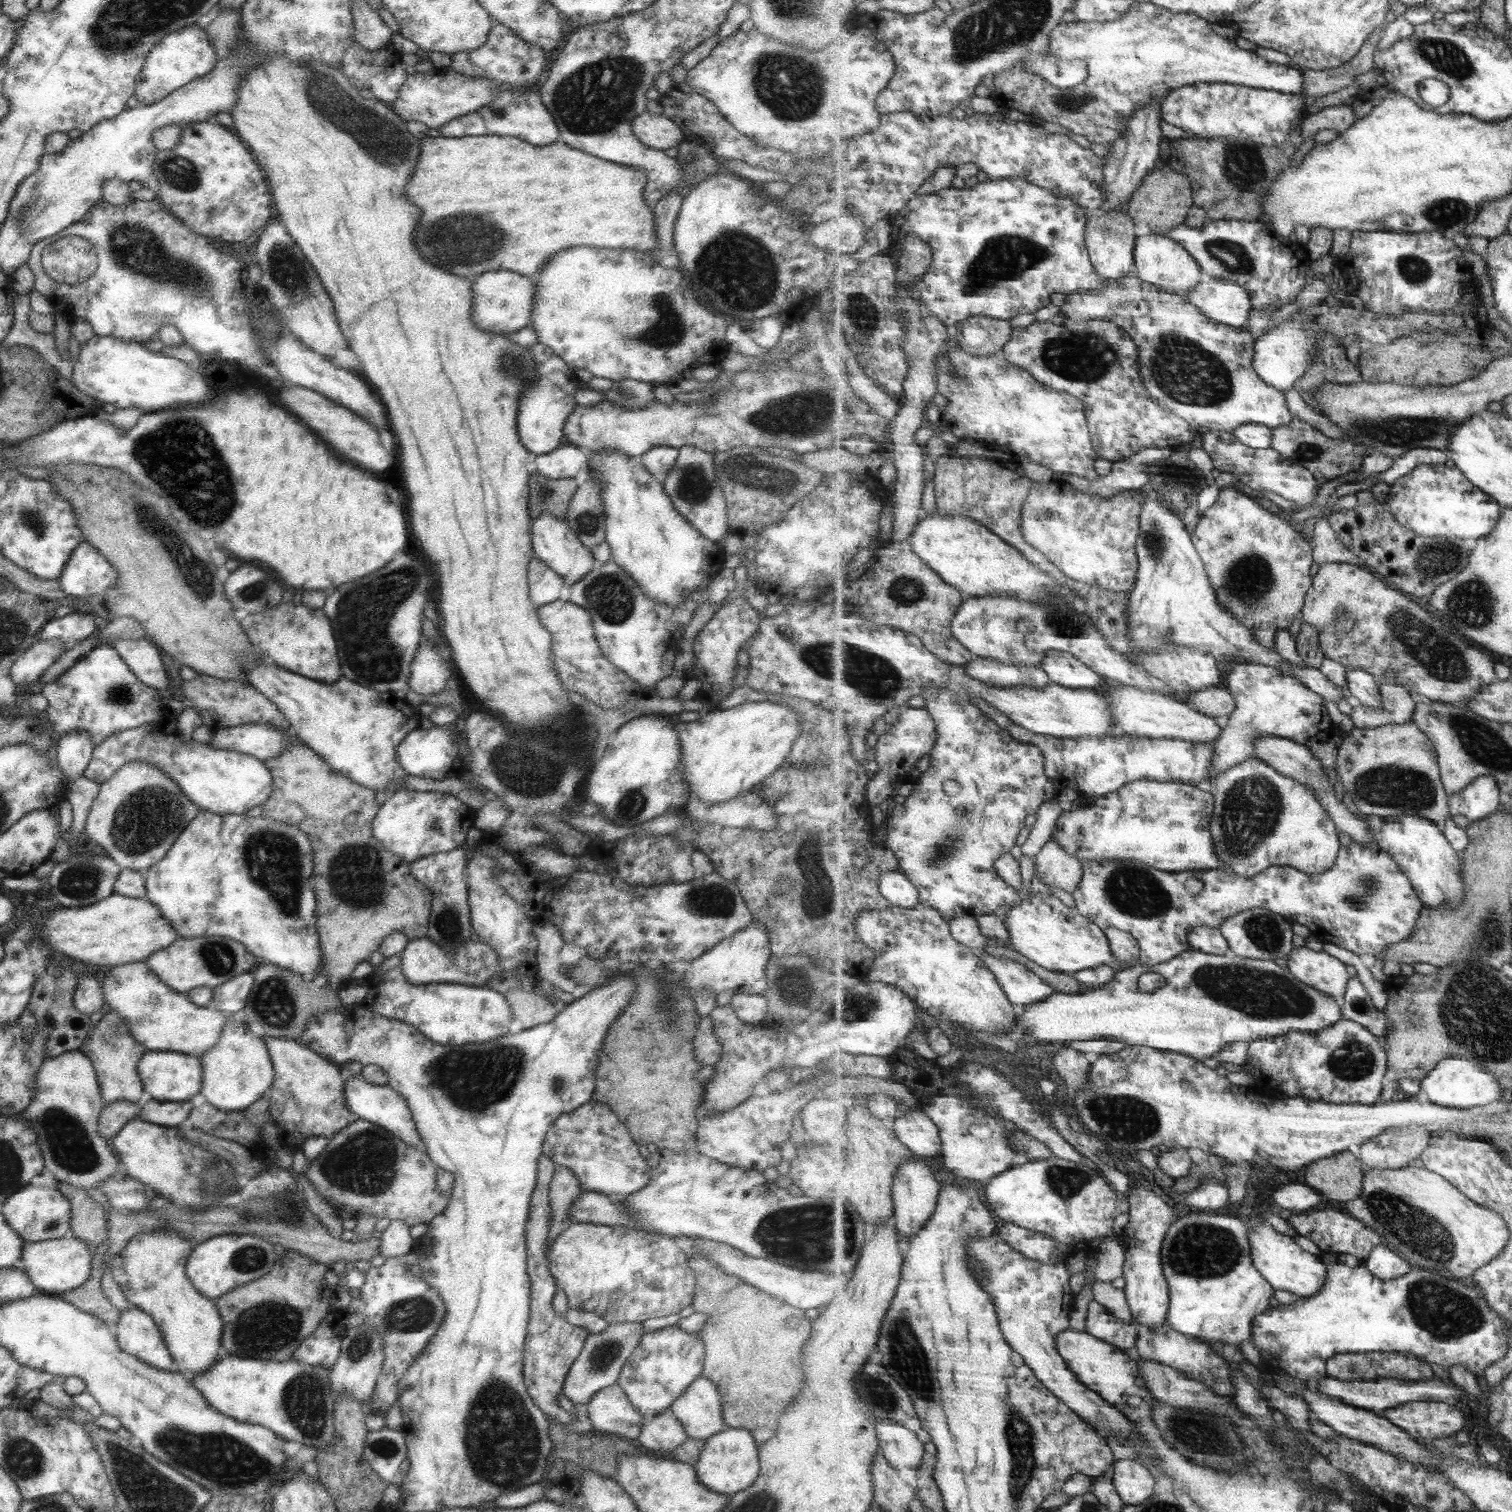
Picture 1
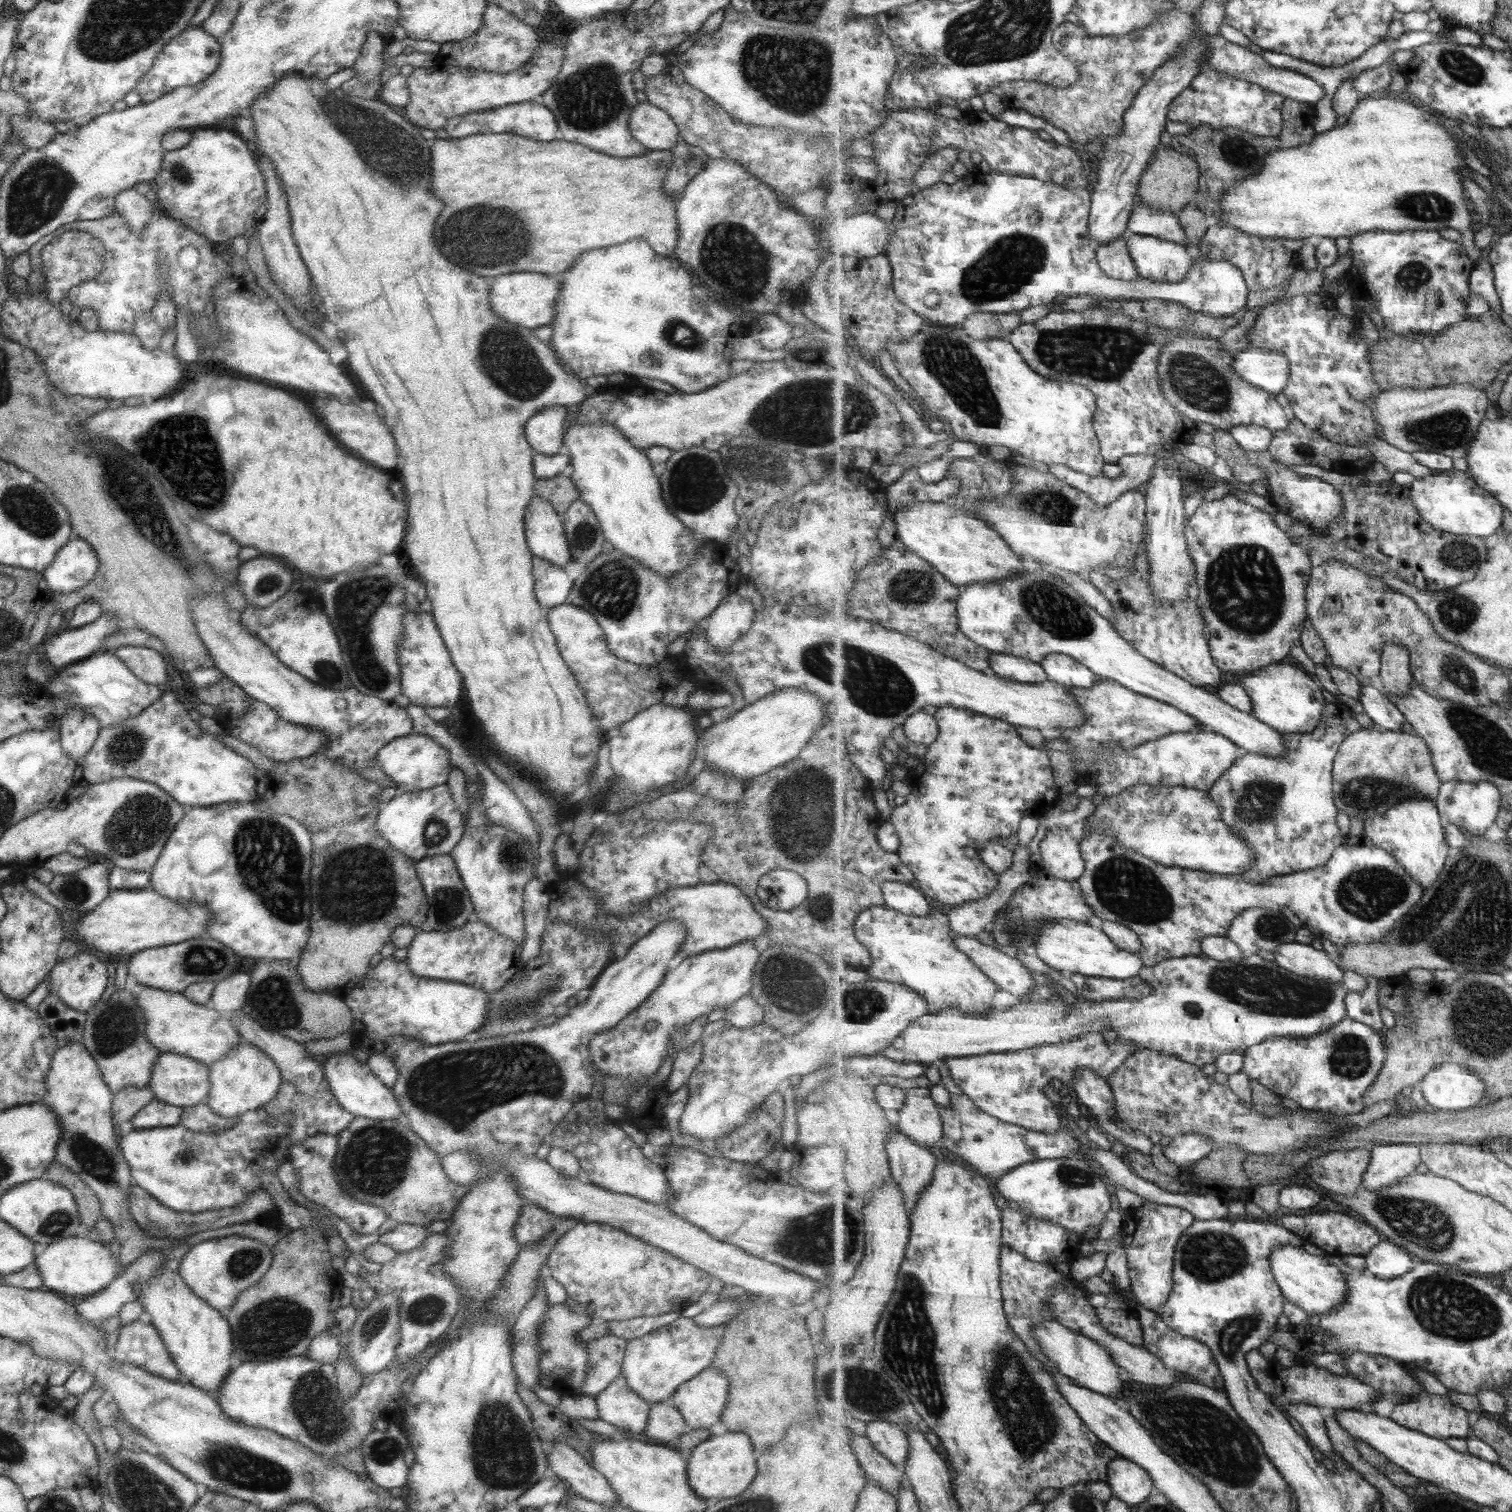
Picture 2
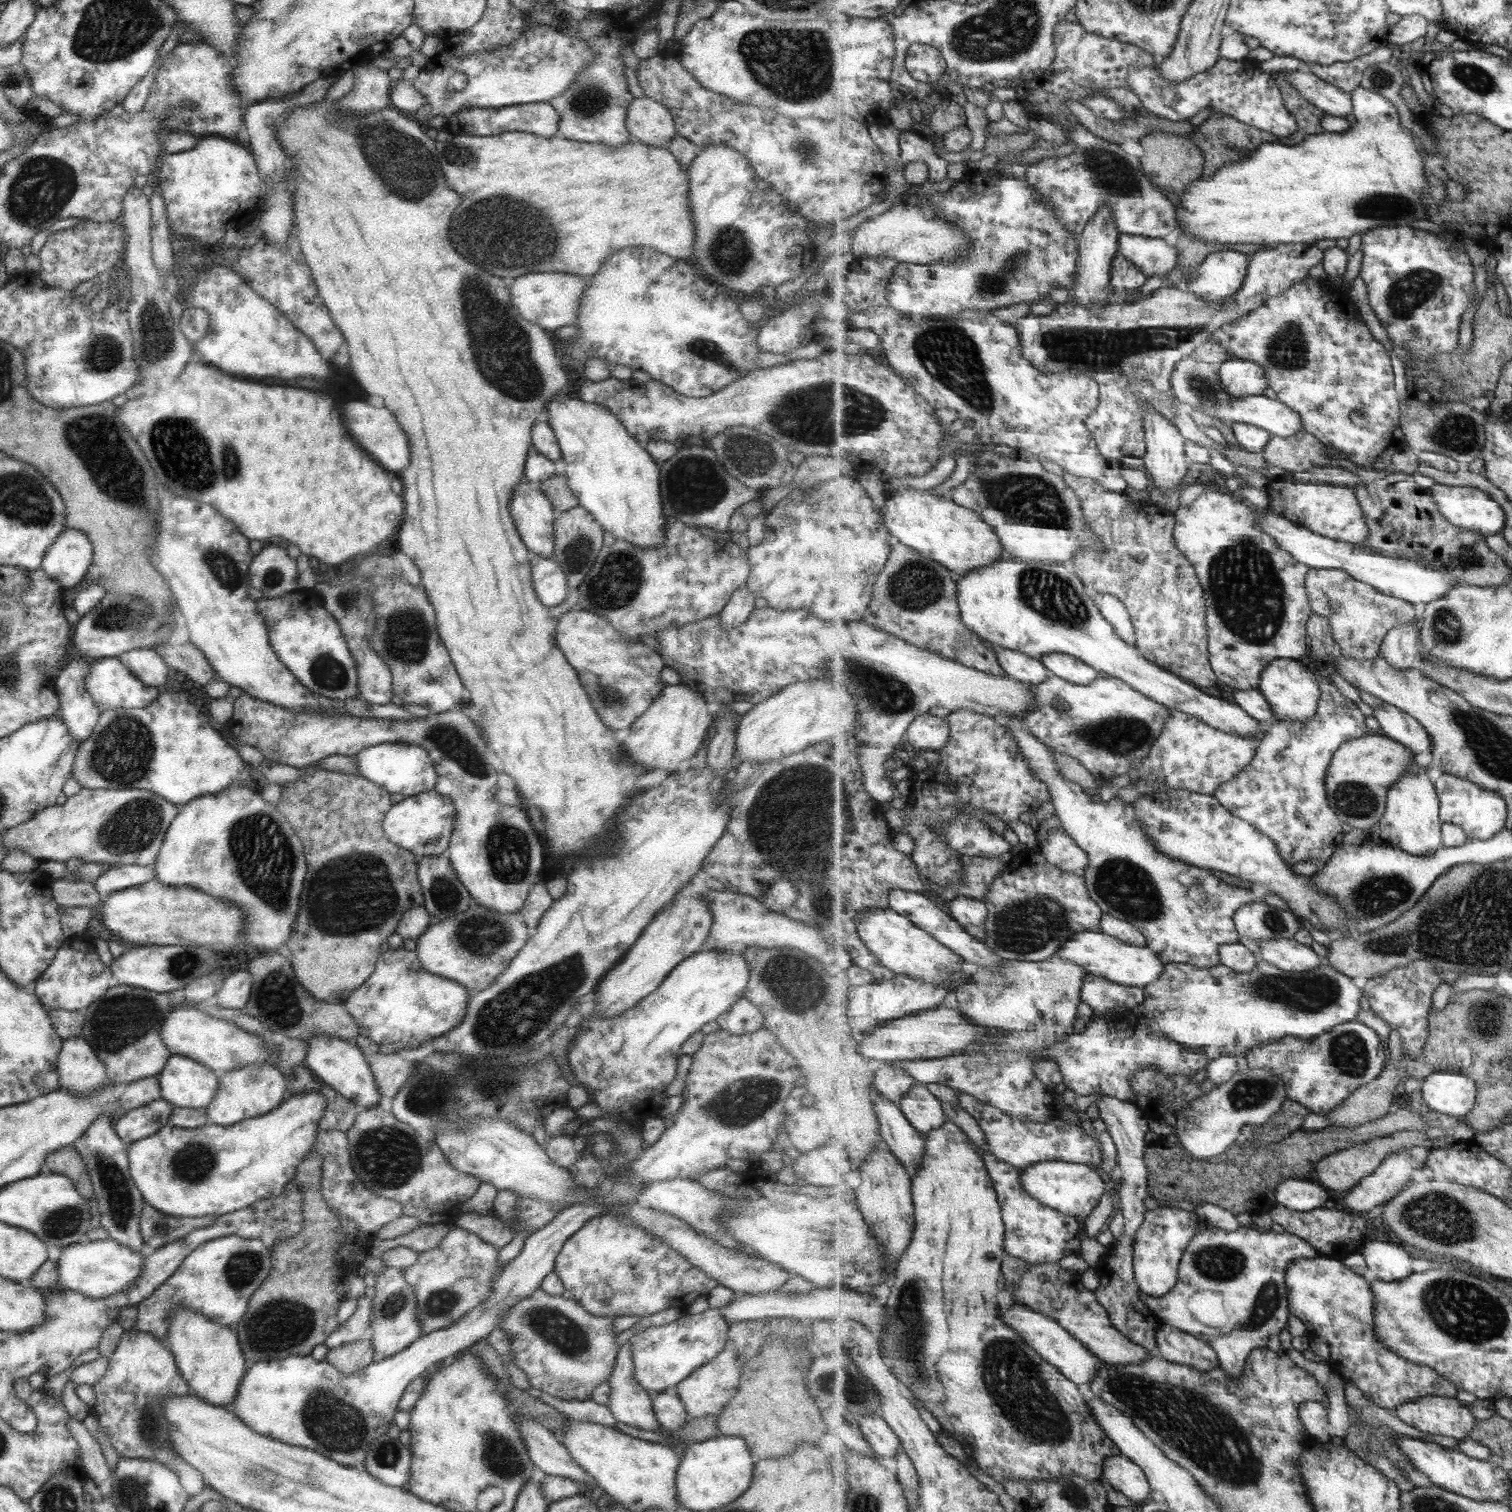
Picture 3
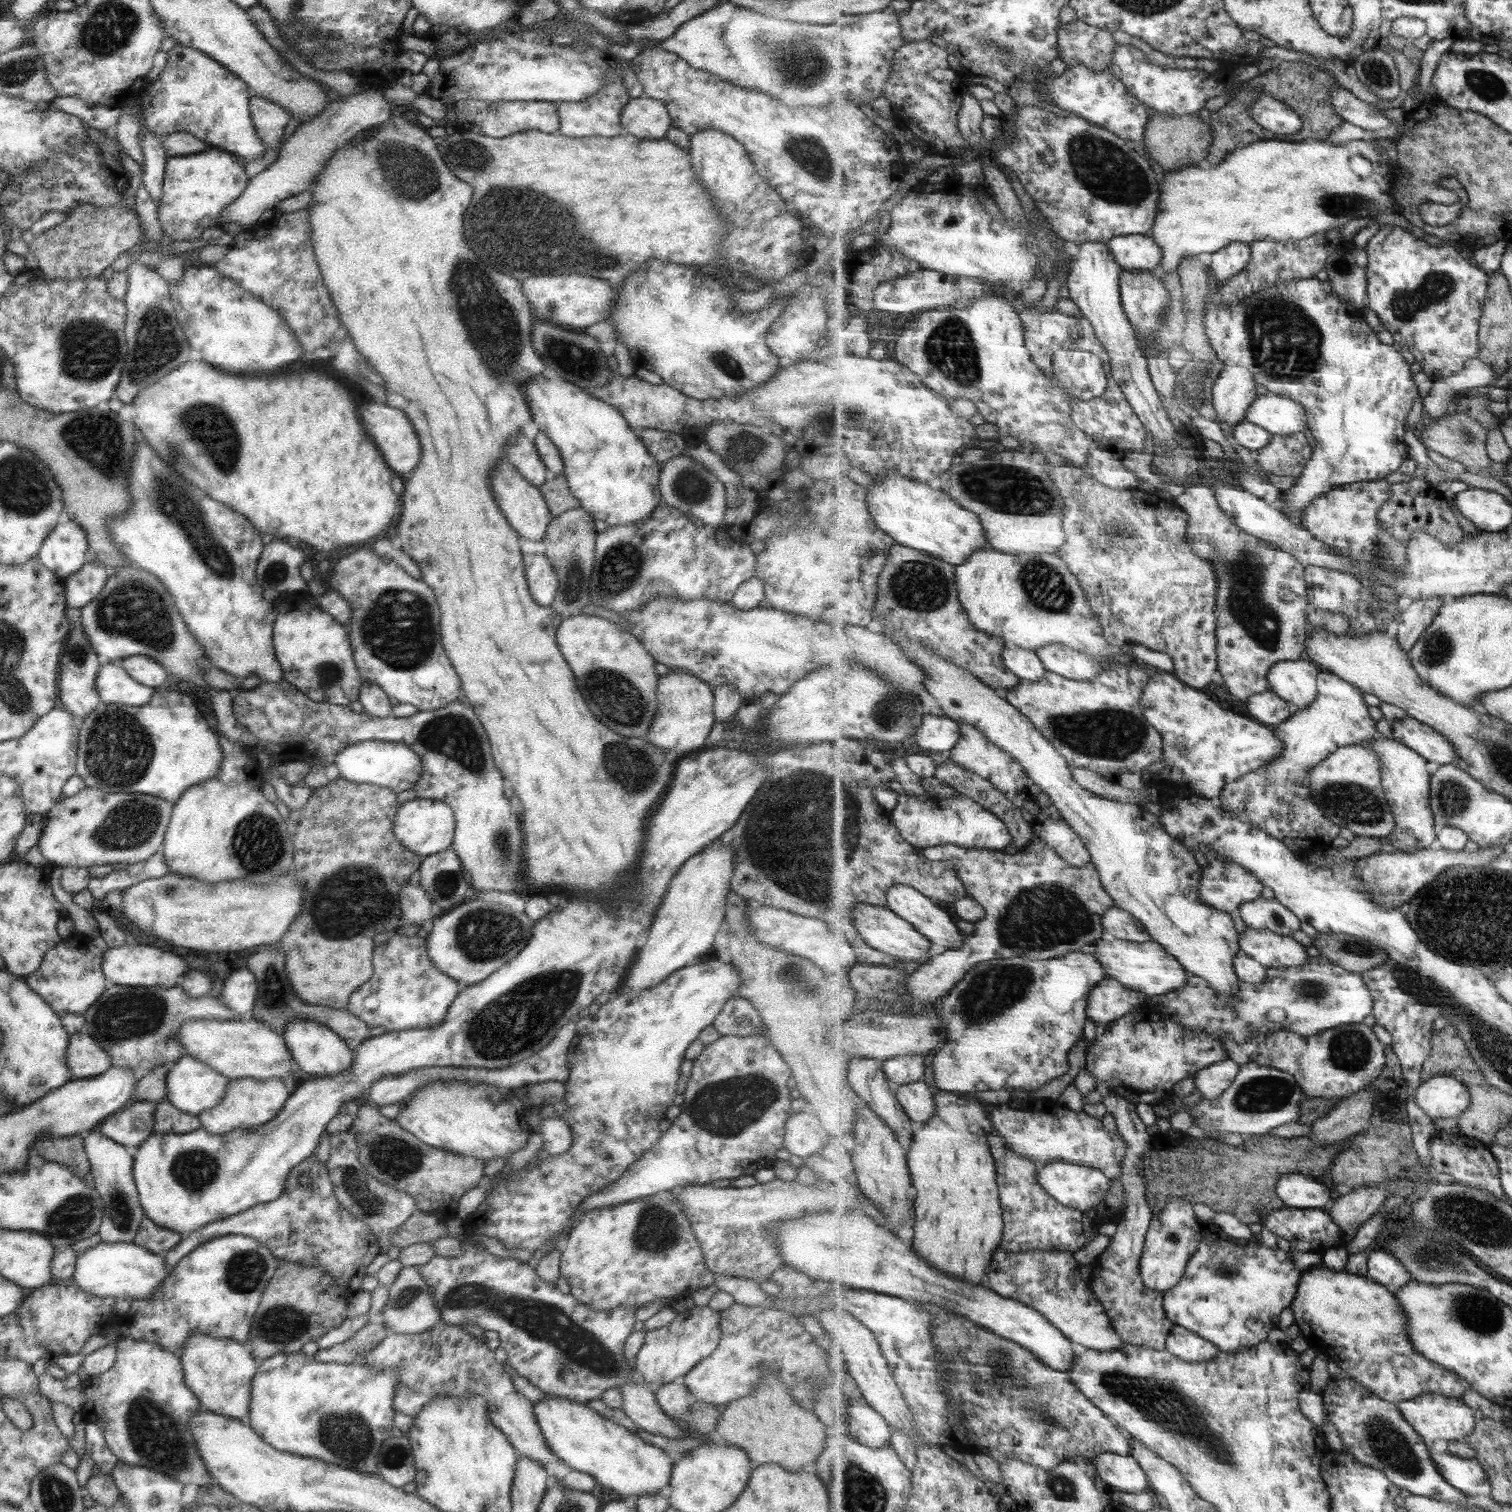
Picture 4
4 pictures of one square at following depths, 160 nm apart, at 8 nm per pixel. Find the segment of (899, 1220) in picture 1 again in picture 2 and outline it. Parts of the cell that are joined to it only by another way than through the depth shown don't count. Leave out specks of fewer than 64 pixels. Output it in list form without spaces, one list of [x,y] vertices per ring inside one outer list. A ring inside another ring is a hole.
[[[896,1125],[886,1149],[892,1178],[903,1191],[906,1209],[911,1216],[920,1196],[933,1182],[940,1156],[936,1150],[917,1144],[911,1137],[905,1136]]]

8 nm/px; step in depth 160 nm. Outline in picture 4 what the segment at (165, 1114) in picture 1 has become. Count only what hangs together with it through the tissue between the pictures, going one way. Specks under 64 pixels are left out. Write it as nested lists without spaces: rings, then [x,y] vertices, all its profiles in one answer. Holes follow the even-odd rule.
[[[132,1101],[126,1108],[104,1119],[95,1129],[121,1146],[138,1146],[152,1132],[155,1105]]]

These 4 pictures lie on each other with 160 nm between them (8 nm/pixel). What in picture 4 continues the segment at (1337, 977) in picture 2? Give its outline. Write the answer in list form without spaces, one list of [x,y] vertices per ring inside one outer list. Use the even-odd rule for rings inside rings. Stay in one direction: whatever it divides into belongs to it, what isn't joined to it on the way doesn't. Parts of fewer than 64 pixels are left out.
[[[1248,928],[1240,933],[1240,948],[1267,969],[1303,967],[1310,960],[1301,942],[1270,930]]]

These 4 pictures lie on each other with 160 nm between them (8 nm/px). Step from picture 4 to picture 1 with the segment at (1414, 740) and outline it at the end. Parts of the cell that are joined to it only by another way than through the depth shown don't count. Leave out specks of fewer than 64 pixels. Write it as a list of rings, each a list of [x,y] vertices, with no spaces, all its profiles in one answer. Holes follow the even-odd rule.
[[[1348,669],[1346,677],[1345,688],[1349,690],[1356,703],[1374,709],[1383,708],[1379,679],[1374,674],[1361,669]]]

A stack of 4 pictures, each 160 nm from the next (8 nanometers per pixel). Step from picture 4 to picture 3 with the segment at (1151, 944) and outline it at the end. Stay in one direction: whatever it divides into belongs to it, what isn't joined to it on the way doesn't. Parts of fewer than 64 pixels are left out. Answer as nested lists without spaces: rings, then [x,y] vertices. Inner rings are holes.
[[[1083,931],[1075,933],[1071,940],[1067,940],[1062,944],[1061,950],[1056,952],[1057,957],[1063,958],[1065,961],[1073,961],[1077,965],[1083,966],[1088,974],[1103,977],[1119,986],[1146,987],[1149,983],[1162,977],[1166,971],[1166,962],[1159,958],[1154,949],[1147,945],[1140,947],[1139,945],[1127,944],[1126,941],[1119,940],[1114,936],[1104,932]]]

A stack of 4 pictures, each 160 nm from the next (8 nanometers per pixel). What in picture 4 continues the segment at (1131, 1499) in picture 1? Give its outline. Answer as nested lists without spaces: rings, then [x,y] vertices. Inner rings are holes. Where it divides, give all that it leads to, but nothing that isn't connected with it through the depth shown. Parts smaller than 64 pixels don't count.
[[[1113,1452],[1101,1453],[1095,1466],[1102,1479],[1116,1490],[1139,1494],[1151,1489],[1145,1469],[1131,1454],[1121,1456]]]

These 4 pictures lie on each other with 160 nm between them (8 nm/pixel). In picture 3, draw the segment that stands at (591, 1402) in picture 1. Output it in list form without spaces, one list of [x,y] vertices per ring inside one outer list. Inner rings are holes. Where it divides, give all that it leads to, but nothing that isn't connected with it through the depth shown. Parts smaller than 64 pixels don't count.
[[[629,1342],[618,1348],[611,1375],[606,1382],[610,1388],[606,1407],[619,1424],[633,1426],[639,1430],[659,1431],[651,1399],[633,1379],[630,1353]]]

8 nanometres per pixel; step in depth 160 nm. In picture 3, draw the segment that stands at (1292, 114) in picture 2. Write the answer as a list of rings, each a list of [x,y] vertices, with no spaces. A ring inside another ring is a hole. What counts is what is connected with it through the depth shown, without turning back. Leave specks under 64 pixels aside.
[[[1281,70],[1274,73],[1275,82],[1282,89],[1282,95],[1286,101],[1286,107],[1295,115],[1298,120],[1298,131],[1291,138],[1275,138],[1285,145],[1299,145],[1303,143],[1308,136],[1324,133],[1326,130],[1322,127],[1322,118],[1327,114],[1312,102],[1309,102],[1304,96],[1284,78],[1284,74],[1291,70]]]

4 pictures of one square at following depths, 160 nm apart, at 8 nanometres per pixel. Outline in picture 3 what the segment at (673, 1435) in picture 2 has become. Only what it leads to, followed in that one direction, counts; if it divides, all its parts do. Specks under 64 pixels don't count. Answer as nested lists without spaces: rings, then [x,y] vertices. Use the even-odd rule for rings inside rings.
[[[674,1387],[655,1395],[651,1400],[651,1406],[659,1430],[673,1432],[688,1419]]]

